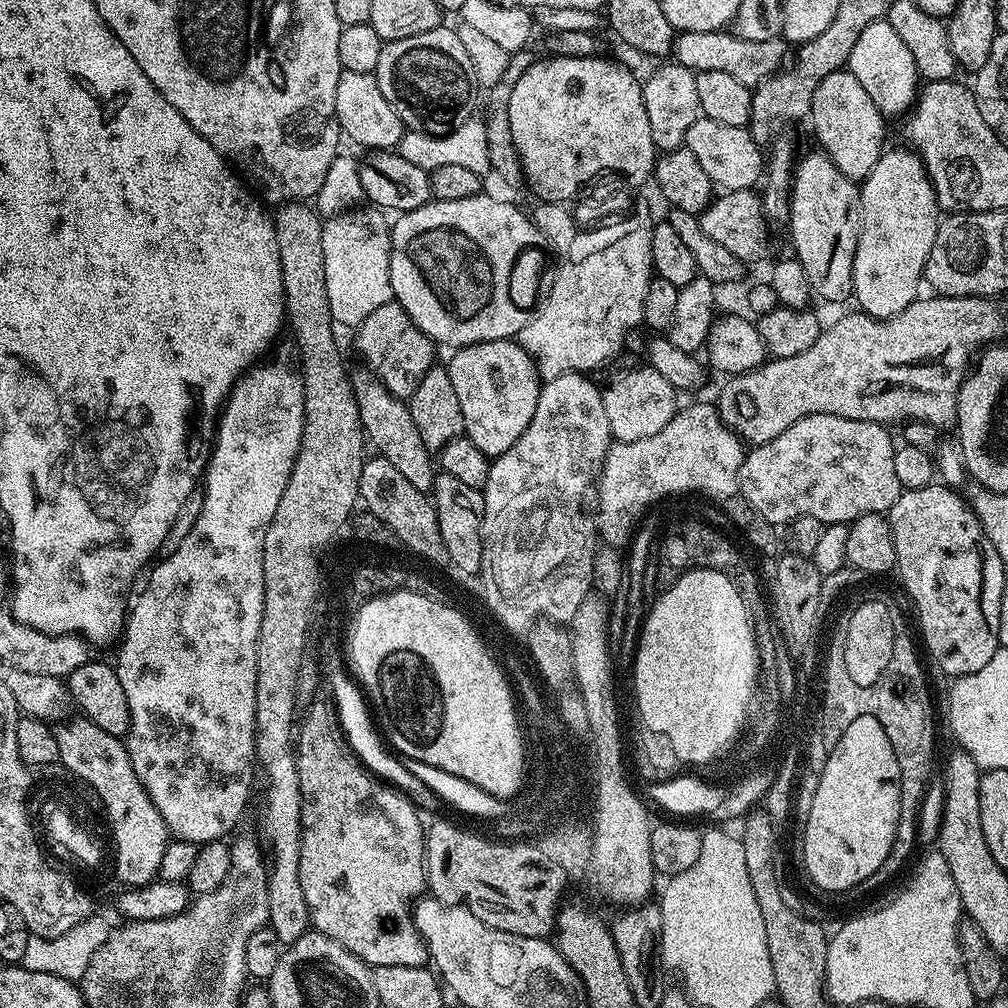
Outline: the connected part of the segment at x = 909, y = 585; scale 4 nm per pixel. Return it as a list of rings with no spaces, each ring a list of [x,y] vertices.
[[[933,482],[924,488],[909,488],[901,491],[898,502],[894,502],[894,506],[886,513],[892,527],[892,537],[894,538],[894,550],[896,551],[895,571],[900,572],[903,590],[910,592],[914,616],[916,620],[920,619],[920,632],[924,635],[924,644],[928,647],[929,654],[936,659],[937,666],[946,675],[952,676],[951,678],[974,674],[978,670],[982,670],[982,666],[986,666],[986,662],[990,662],[990,658],[994,658],[997,648],[1000,647],[998,610],[1002,610],[1002,582],[1006,578],[1006,566],[998,554],[996,544],[990,542],[990,538],[984,533],[984,527],[981,526],[980,519],[976,517],[971,503],[967,499],[963,500],[959,496],[960,494],[959,491],[953,490],[940,482]]]

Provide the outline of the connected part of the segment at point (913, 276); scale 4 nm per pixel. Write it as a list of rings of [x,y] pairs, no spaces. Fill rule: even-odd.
[[[889,147],[878,158],[878,162],[874,162],[874,170],[870,170],[870,174],[859,185],[860,233],[854,254],[852,296],[860,303],[857,304],[859,311],[873,316],[875,320],[888,320],[897,316],[918,299],[919,292],[916,291],[920,284],[922,288],[926,258],[930,258],[930,246],[934,246],[936,231],[942,219],[941,209],[936,202],[936,191],[923,160],[915,151],[904,148]]]

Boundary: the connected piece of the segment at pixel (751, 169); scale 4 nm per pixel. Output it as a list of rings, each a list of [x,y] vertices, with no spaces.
[[[701,114],[686,130],[684,147],[698,158],[698,166],[706,170],[706,178],[712,180],[717,189],[724,192],[755,189],[761,183],[766,167],[766,158],[761,145],[756,144],[748,128],[725,126],[723,122],[714,122],[709,116]]]

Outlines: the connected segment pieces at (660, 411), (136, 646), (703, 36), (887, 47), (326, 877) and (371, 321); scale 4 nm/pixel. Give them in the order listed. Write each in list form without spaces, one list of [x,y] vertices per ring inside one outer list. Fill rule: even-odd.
[[[651,366],[643,367],[632,368],[629,372],[622,373],[609,388],[603,389],[606,422],[610,422],[613,441],[625,444],[626,442],[638,442],[642,438],[650,438],[654,434],[658,434],[658,430],[662,430],[662,426],[666,426],[666,422],[670,422],[670,418],[678,410],[677,389],[672,388],[670,382],[666,382],[666,378],[662,378],[662,374],[658,374],[658,370],[654,370]]]
[[[284,360],[264,363],[260,362],[249,368],[247,373],[232,385],[232,390],[228,393],[219,413],[208,463],[202,473],[204,497],[201,514],[198,515],[193,530],[183,539],[182,546],[163,557],[159,561],[161,564],[147,573],[148,585],[141,590],[140,597],[133,604],[131,601],[122,639],[119,641],[120,653],[117,654],[116,660],[114,659],[118,682],[122,682],[122,690],[126,690],[126,706],[130,706],[130,727],[126,737],[130,766],[134,766],[134,774],[138,774],[138,782],[142,782],[146,794],[150,794],[150,802],[158,806],[158,814],[162,814],[169,833],[176,840],[185,840],[197,846],[208,844],[211,840],[224,840],[227,832],[243,818],[248,795],[252,792],[252,768],[254,772],[256,764],[258,630],[262,630],[264,617],[264,575],[262,574],[264,543],[266,530],[270,530],[270,522],[274,518],[274,510],[278,510],[278,502],[282,502],[282,490],[286,490],[286,482],[294,470],[304,429],[304,383],[299,371],[293,365],[291,368]]]
[[[694,30],[681,32],[675,37],[671,55],[675,63],[686,66],[694,73],[719,70],[721,74],[730,74],[737,82],[742,82],[746,87],[754,89],[756,85],[781,70],[785,63],[784,48],[786,49],[785,41],[780,38],[766,42],[750,42],[731,30],[719,32]]]
[[[887,19],[870,22],[870,26],[862,30],[854,50],[850,50],[846,68],[854,74],[854,78],[858,78],[859,84],[866,89],[866,94],[870,94],[874,106],[878,106],[878,110],[885,118],[900,115],[903,117],[915,105],[918,77],[914,58],[902,42],[902,38],[898,38],[894,26],[888,24]]]
[[[327,699],[316,700],[308,708],[304,721],[299,721],[298,735],[294,740],[296,750],[296,769],[298,770],[298,782],[300,783],[300,794],[302,804],[300,806],[300,853],[298,854],[298,878],[302,882],[302,894],[306,898],[308,907],[308,918],[311,927],[315,931],[334,938],[346,950],[350,950],[372,968],[378,966],[418,966],[425,967],[429,963],[428,948],[424,940],[416,930],[416,923],[412,920],[412,909],[414,901],[425,891],[426,877],[424,875],[424,837],[426,835],[425,825],[420,825],[421,813],[412,804],[407,796],[397,791],[389,783],[385,783],[378,776],[373,775],[365,768],[362,761],[356,756],[354,750],[348,744],[343,734],[343,728],[339,724],[339,715],[332,702]]]
[[[398,303],[378,306],[378,310],[366,317],[355,332],[356,348],[360,351],[361,358],[369,364],[365,365],[383,382],[390,394],[401,398],[412,396],[418,382],[422,382],[422,378],[434,366],[435,360],[432,359],[435,358],[437,349],[431,338],[422,334],[418,326],[414,326],[406,310],[402,310]]]

